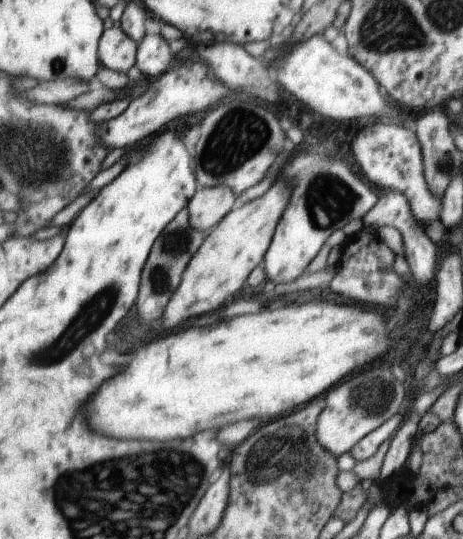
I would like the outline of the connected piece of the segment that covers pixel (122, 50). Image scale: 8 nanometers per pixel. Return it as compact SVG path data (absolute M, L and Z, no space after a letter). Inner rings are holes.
M121 27L107 30L101 39L101 63L116 72L128 72L135 65L137 44Z

